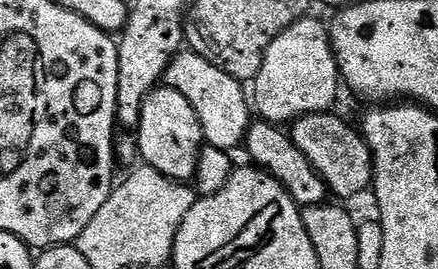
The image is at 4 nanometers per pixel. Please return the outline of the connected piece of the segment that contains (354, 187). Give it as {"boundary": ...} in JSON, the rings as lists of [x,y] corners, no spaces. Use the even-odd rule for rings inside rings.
{"boundary":[[[334,112],[305,114],[295,118],[288,133],[296,148],[300,148],[304,156],[308,156],[312,168],[316,168],[318,175],[326,182],[327,191],[335,199],[354,198],[361,190],[371,189],[374,181],[374,161],[366,139],[344,119],[337,118]]]}

